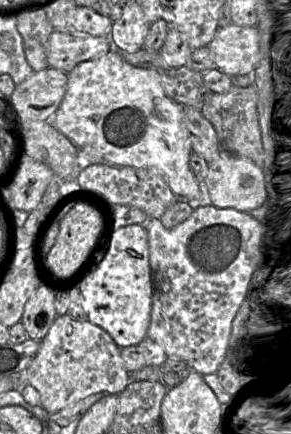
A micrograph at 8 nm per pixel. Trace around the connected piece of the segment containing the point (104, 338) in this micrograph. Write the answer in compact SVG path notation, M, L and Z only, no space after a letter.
M58 315L41 340L36 357L26 369L26 380L39 392L41 406L53 414L92 394L119 395L131 382L131 373L124 366L120 347L104 329L89 321L77 321L68 315Z

